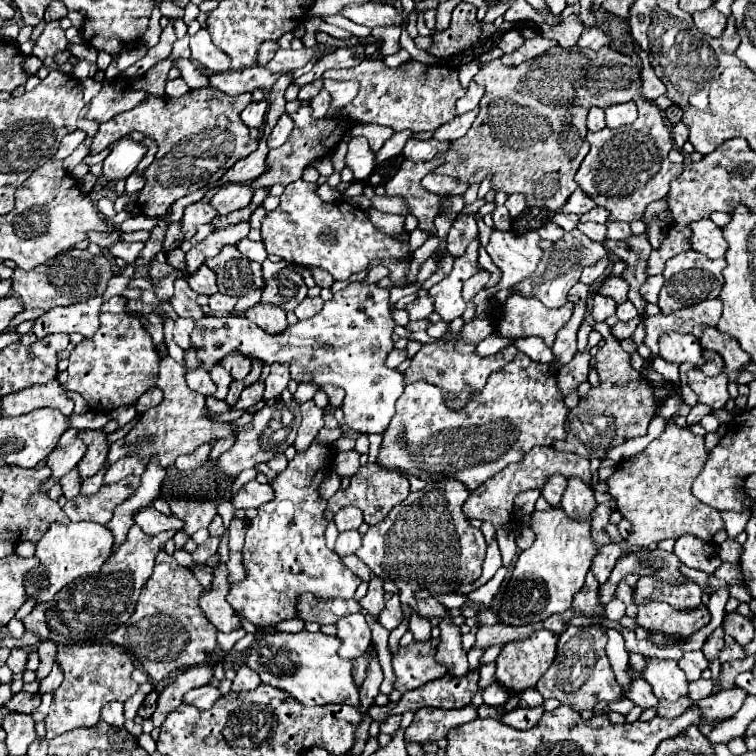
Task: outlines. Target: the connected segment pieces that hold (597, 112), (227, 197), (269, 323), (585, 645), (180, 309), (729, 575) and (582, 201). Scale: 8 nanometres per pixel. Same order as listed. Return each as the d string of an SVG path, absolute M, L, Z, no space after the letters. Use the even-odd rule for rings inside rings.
M591 107L587 115L587 129L589 131L601 131L605 127L605 113L599 107Z
M223 185L213 197L211 207L217 211L217 215L229 215L231 211L243 209L251 203L253 191L249 185Z
M255 305L247 311L247 319L255 321L265 333L283 333L283 329L287 329L285 311L273 305Z
M567 627L559 637L555 661L547 669L547 673L539 679L537 691L545 699L555 697L579 713L585 709L593 709L599 701L611 703L621 699L623 689L619 687L615 673L609 665L609 659L605 655L605 643L607 643L607 635L605 635L605 629L601 627Z
M177 277L175 279L175 293L173 293L173 307L177 311L179 317L193 317L193 319L201 319L205 313L201 309L201 305L197 303L199 293L195 293L193 289L189 289L189 283L185 277Z
M723 561L719 565L719 569L715 569L715 577L725 579L729 585L741 585L743 583L743 575L741 575L739 563L727 563L727 561Z
M575 189L575 193L567 199L567 203L559 209L561 213L575 213L575 215L583 215L587 211L591 211L595 207L595 203L581 191L581 189Z

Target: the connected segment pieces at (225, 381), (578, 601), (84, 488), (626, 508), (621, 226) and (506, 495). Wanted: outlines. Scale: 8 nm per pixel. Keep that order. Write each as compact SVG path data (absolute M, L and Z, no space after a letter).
M219 361L219 363L215 363L213 369L211 369L211 377L213 377L215 385L217 385L215 397L217 397L217 399L225 399L225 395L227 395L227 391L229 391L229 385L231 385L231 381L233 381L231 373L227 373L227 369L223 369L223 365L221 365L221 361Z
M587 573L587 581L583 585L583 589L575 595L573 599L573 609L575 611L581 611L583 615L587 617L593 617L593 615L603 615L603 607L599 605L599 599L597 599L597 589L599 589L599 583L595 581L595 575L593 573Z
M105 463L105 467L103 467L97 475L93 475L93 477L89 477L89 479L83 481L83 485L81 485L81 493L83 493L83 495L91 497L91 495L95 495L95 493L101 489L101 485L103 485L103 473L105 473L107 467L109 467L109 465Z
M669 423L661 437L651 441L645 451L617 465L607 483L619 513L633 523L629 543L647 547L651 543L659 543L663 539L679 539L683 535L711 541L713 535L723 529L721 513L709 505L703 505L691 493L691 485L701 473L705 461L707 451L703 437L697 437L689 433L689 429L679 429L677 425Z
M607 223L607 239L629 239L631 237L631 227L627 223Z
M535 447L531 453L521 463L509 465L501 473L497 473L491 481L481 485L475 493L469 495L469 499L463 505L463 513L467 519L479 519L479 521L491 521L495 525L497 532L497 542L501 551L502 565L509 567L512 559L516 555L517 545L512 532L507 532L507 523L513 517L513 501L519 493L527 489L541 489L547 479L555 473L561 473L565 477L579 477L587 483L591 483L591 471L589 471L589 459L573 455L573 453L561 453L555 451L553 447Z

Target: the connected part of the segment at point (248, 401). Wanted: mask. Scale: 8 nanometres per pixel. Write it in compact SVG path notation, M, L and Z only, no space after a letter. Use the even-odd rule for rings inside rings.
M263 381L259 383L253 383L253 385L249 385L249 387L245 387L243 391L241 391L241 397L239 397L239 401L233 405L235 409L249 409L251 405L255 405L255 403L259 403L261 399L263 399Z

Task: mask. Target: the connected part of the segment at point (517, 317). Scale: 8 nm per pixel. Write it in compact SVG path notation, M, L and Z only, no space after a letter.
M511 291L503 303L497 303L497 301L493 303L493 315L497 317L497 319L495 319L495 335L507 337L507 339L531 337L531 335L535 335L535 337L541 337L547 347L551 347L553 341L555 341L557 331L571 319L573 307L575 307L575 305L571 305L571 301L567 301L567 303L565 303L563 307L559 307L559 309L549 309L549 307L545 307L537 297L523 297L521 293Z

